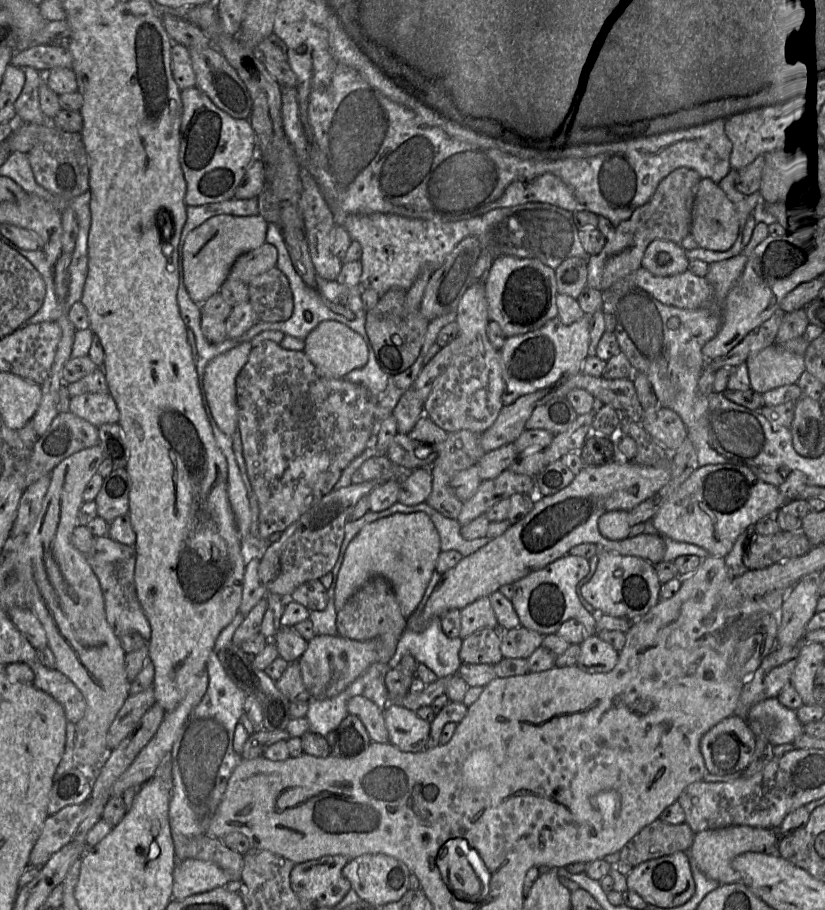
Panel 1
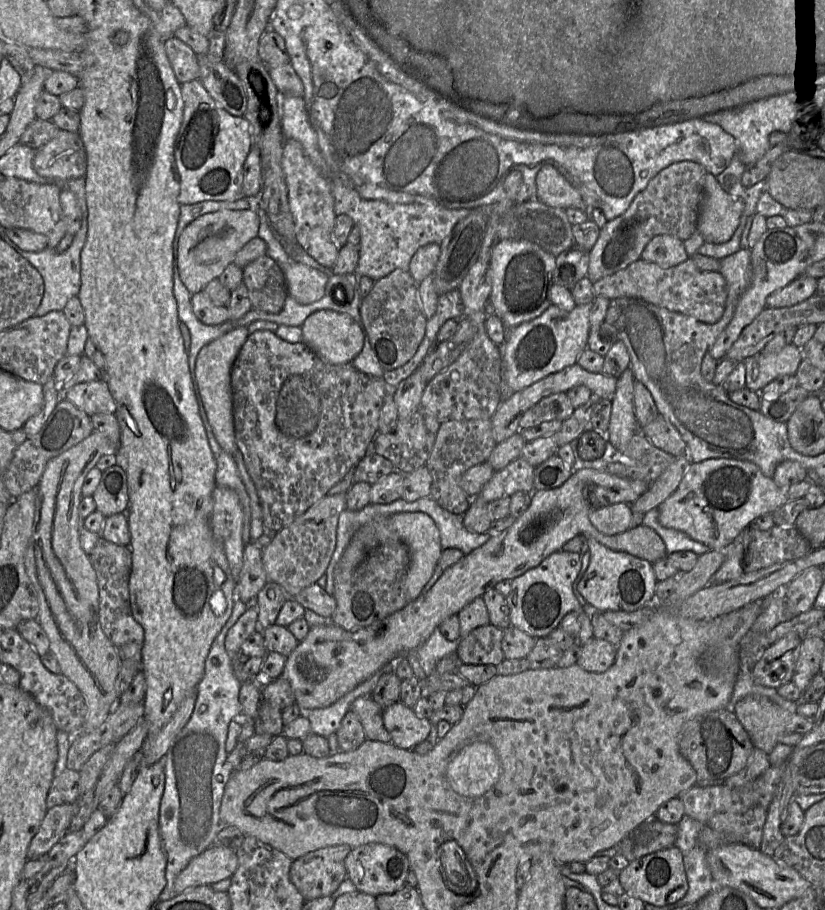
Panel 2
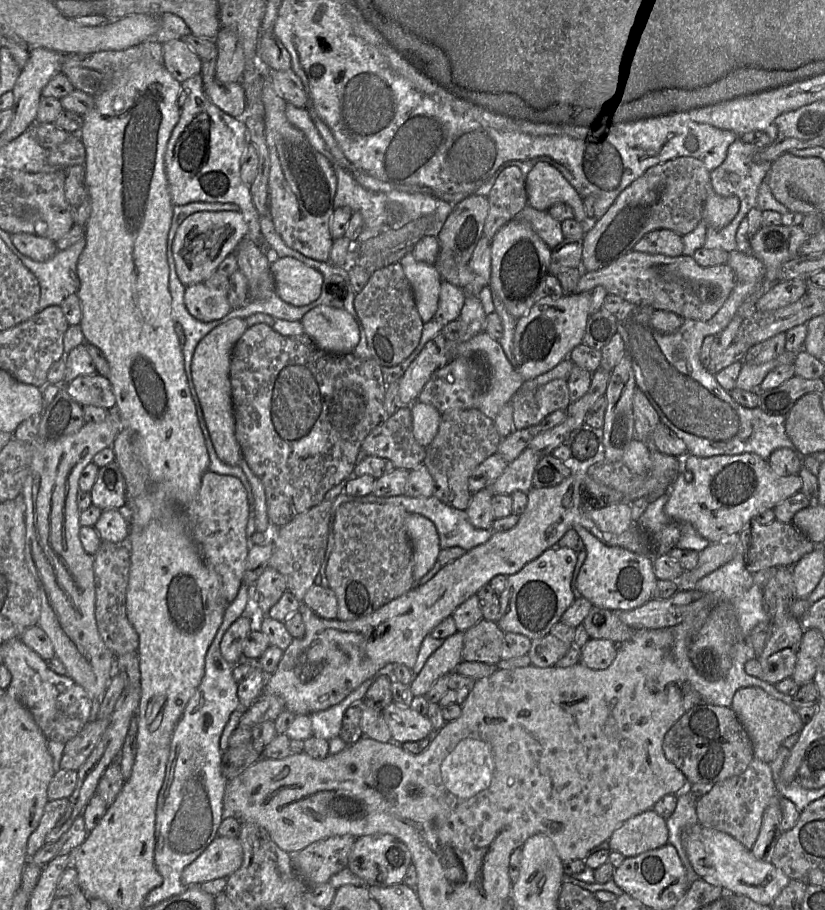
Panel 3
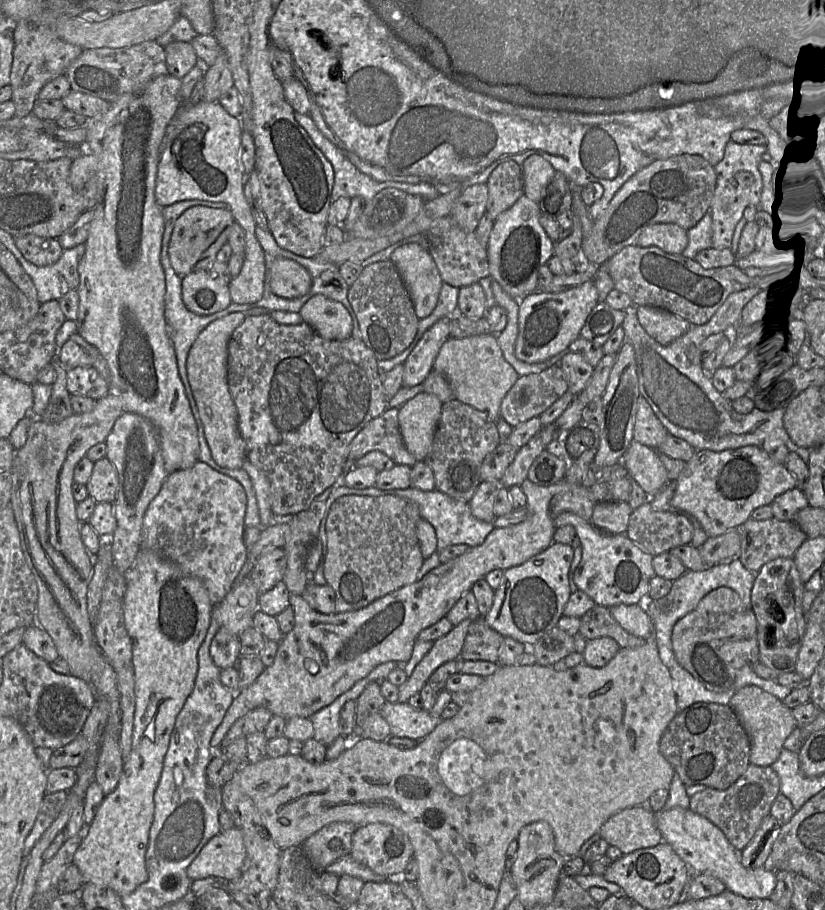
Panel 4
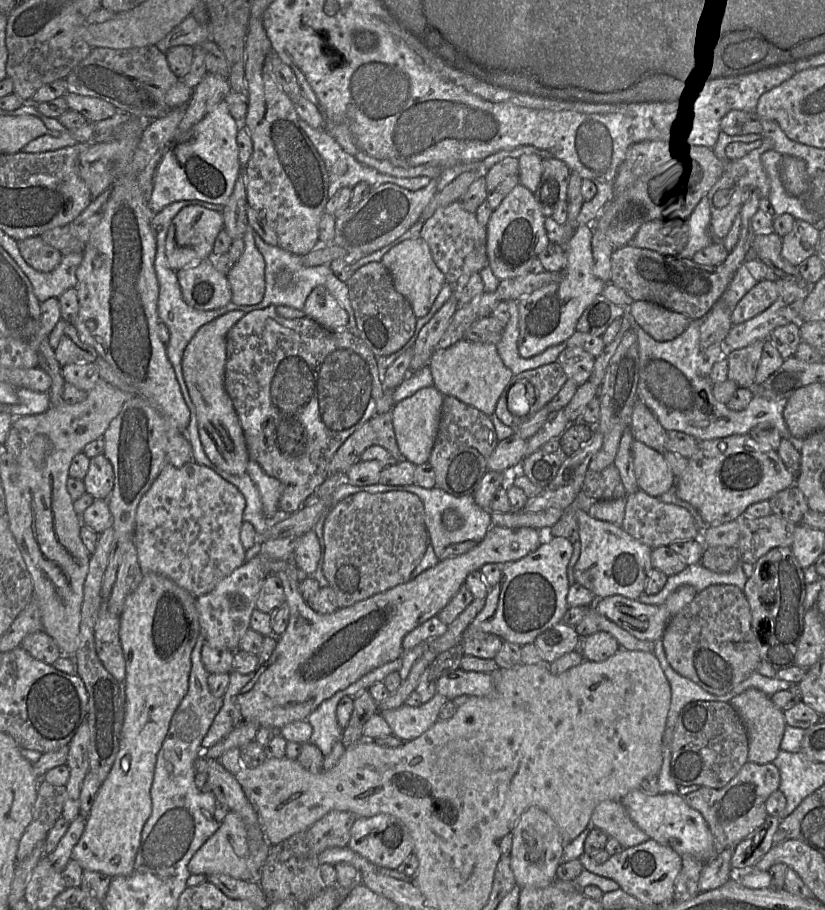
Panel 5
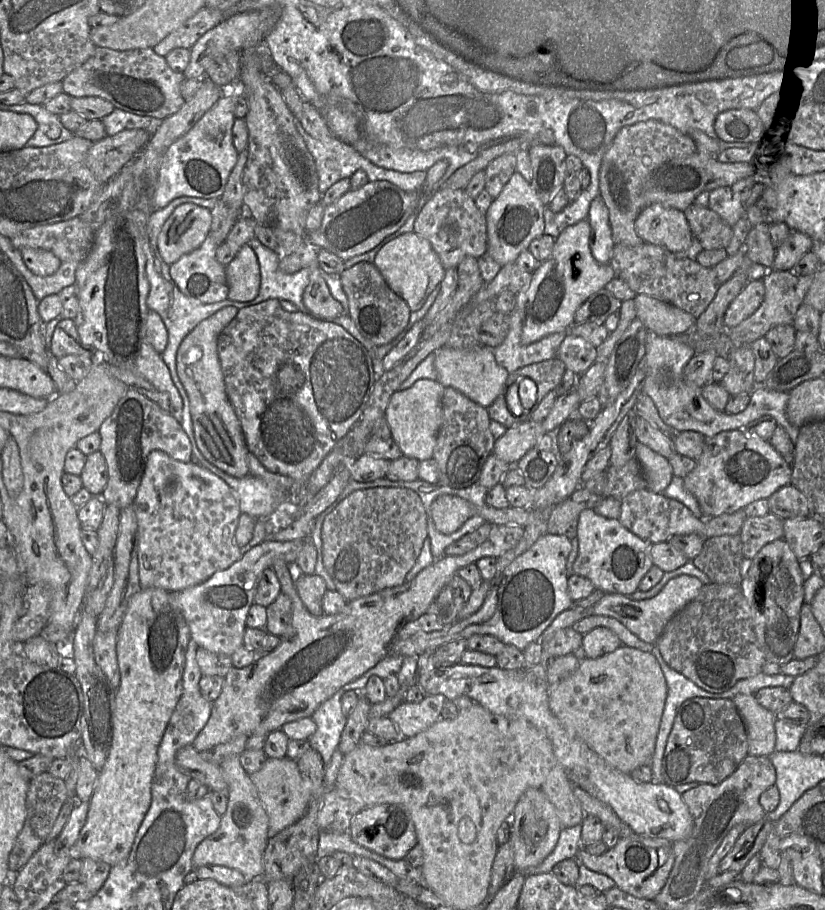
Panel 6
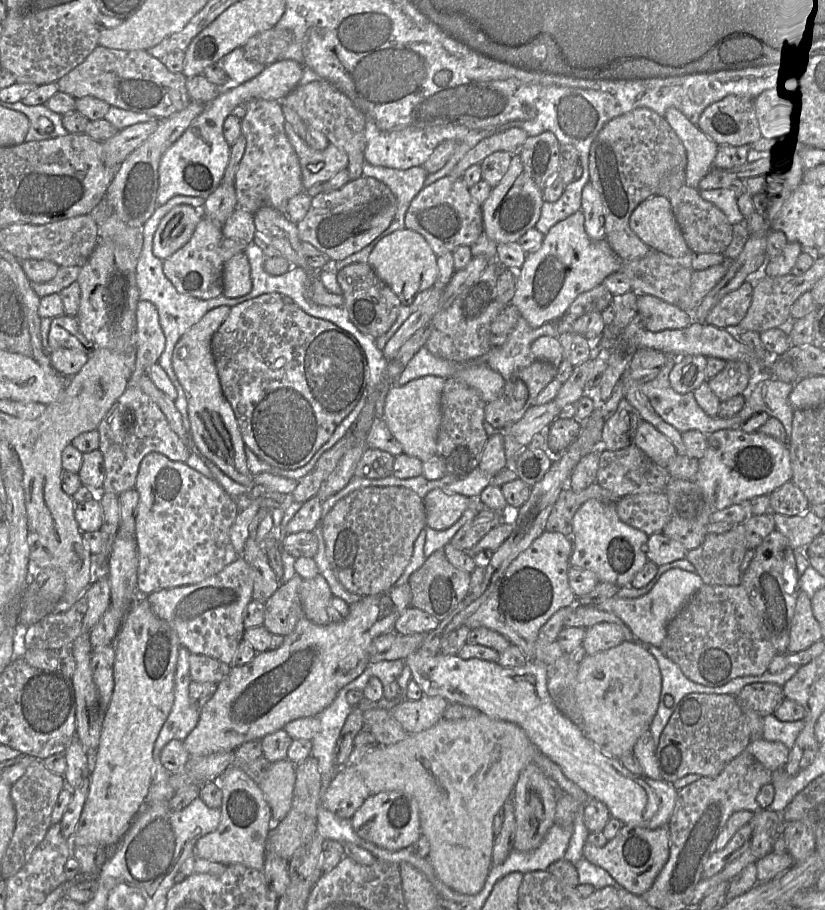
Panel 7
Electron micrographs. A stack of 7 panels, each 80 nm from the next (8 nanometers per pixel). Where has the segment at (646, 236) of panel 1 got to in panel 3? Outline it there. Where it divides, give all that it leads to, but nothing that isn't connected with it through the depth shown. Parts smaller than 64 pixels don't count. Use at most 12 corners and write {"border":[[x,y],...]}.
{"border":[[696,158],[651,167],[583,239],[586,272],[651,231],[703,220],[711,171]]}

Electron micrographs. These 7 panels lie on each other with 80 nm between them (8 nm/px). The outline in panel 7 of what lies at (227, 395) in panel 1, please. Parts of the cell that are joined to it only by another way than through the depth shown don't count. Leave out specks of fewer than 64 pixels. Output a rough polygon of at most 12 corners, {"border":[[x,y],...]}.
{"border":[[230,306],[213,308],[174,347],[201,454],[249,487],[246,446],[223,394],[212,336]]}

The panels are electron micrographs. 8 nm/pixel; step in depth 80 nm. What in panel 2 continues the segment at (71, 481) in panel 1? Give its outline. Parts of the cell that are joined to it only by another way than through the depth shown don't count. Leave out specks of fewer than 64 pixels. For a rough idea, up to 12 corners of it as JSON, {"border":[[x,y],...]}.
{"border":[[94,429],[36,486],[26,573],[61,673],[87,704],[119,699],[118,648],[82,549],[87,473],[119,444]]}

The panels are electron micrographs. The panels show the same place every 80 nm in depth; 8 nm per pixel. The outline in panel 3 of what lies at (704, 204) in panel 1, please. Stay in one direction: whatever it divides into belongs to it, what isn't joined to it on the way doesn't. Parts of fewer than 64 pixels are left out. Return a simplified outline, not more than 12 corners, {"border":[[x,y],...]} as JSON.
{"border":[[711,189],[703,221],[721,229],[740,208],[737,196],[723,197]]}

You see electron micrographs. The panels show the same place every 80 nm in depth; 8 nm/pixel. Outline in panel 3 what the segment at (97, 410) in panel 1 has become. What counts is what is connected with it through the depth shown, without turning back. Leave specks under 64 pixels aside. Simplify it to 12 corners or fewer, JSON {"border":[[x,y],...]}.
{"border":[[80,375],[67,392],[80,405],[116,406],[109,378]]}

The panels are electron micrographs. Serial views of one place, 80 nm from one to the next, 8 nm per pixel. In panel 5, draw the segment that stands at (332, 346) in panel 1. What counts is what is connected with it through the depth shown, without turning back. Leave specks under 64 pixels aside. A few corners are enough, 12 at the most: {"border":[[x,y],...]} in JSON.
{"border":[[323,286],[302,310],[327,329],[346,330],[346,310]]}

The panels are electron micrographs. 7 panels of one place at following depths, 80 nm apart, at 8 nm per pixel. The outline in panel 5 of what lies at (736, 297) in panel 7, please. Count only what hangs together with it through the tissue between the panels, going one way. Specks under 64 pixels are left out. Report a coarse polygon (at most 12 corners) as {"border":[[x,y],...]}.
{"border":[[759,281],[731,312],[738,325],[768,309],[776,282]]}

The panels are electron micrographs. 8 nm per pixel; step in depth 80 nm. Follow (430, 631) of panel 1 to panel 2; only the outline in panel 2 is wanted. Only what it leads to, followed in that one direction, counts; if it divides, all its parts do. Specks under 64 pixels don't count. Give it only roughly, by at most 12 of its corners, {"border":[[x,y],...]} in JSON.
{"border":[[437,627],[415,654],[426,676],[457,651]]}

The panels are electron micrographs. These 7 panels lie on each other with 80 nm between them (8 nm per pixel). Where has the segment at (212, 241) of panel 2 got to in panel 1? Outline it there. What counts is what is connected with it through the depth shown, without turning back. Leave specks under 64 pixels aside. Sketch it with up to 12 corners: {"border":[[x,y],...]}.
{"border":[[221,214],[187,235],[187,292],[202,305],[240,255],[266,243],[260,214]]}

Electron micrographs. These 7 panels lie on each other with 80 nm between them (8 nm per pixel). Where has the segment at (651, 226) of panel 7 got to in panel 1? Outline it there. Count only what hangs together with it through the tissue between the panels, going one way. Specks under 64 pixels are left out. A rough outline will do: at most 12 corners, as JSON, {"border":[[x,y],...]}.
{"border":[[654,240],[642,267],[655,276],[687,271],[680,244]]}

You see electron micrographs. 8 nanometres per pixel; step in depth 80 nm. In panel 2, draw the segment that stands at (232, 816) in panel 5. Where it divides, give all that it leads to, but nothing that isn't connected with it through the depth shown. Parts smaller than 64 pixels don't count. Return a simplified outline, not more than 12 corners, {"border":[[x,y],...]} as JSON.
{"border":[[215,843],[177,875],[175,892],[230,879],[236,851]]}

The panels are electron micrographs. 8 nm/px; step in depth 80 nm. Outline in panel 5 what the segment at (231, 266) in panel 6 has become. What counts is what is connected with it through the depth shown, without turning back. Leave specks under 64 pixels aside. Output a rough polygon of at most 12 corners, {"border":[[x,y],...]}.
{"border":[[247,224],[243,253],[227,274],[231,302],[264,296],[265,260]]}

